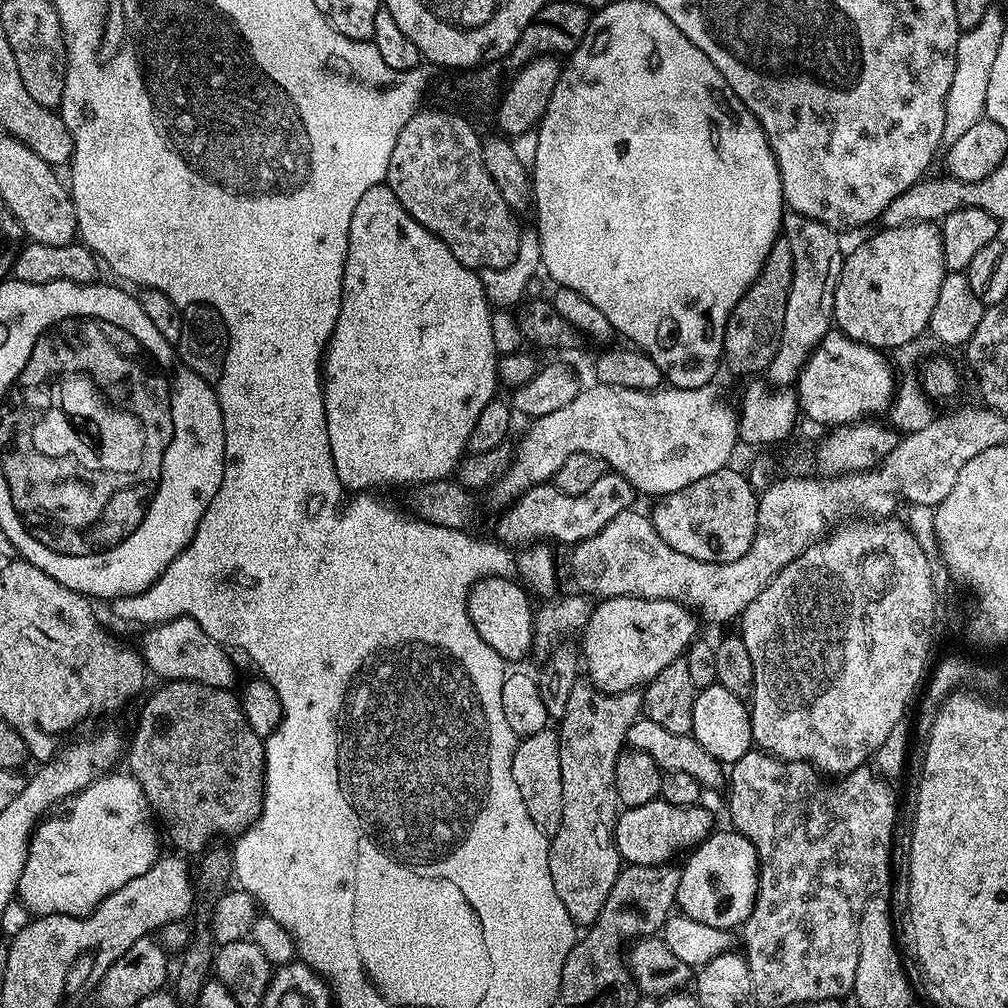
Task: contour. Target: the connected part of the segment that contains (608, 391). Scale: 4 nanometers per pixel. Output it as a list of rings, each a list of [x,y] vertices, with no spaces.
[[[597,383],[596,388],[585,387],[574,398],[574,402],[570,402],[566,406],[562,406],[562,410],[554,410],[553,412],[544,412],[537,415],[536,420],[528,428],[528,434],[521,440],[520,449],[515,449],[512,465],[509,466],[507,472],[504,473],[502,487],[511,494],[519,494],[528,488],[534,487],[536,484],[549,483],[555,477],[556,472],[562,466],[562,462],[566,462],[566,458],[570,458],[570,454],[578,454],[579,452],[589,452],[598,458],[602,458],[608,463],[609,469],[613,472],[619,472],[631,482],[633,489],[637,493],[645,492],[651,498],[659,498],[670,494],[674,490],[682,490],[686,486],[690,486],[690,482],[698,482],[698,478],[706,478],[706,474],[714,474],[718,470],[729,467],[732,451],[738,445],[738,412],[735,407],[732,408],[724,400],[716,400],[716,396],[711,391],[711,387],[703,388],[674,388],[671,386],[661,386],[654,392],[643,392],[642,390],[630,390],[629,388],[616,388],[615,386],[606,386]]]

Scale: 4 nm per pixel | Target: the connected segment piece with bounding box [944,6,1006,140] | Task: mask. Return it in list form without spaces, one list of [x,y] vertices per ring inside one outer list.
[[[989,7],[982,15],[982,20],[973,29],[961,31],[956,51],[956,65],[954,66],[954,82],[950,82],[950,90],[944,99],[946,106],[946,124],[944,138],[962,138],[974,122],[984,119],[986,106],[986,85],[990,79],[990,69],[994,62],[998,42],[1002,42],[1002,34],[1006,31],[1004,16],[995,12],[995,7]]]

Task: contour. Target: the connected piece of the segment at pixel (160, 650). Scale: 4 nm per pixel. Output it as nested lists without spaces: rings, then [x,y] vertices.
[[[176,616],[173,620],[166,620],[147,629],[142,647],[142,659],[147,671],[161,676],[161,681],[189,680],[205,684],[211,688],[231,689],[236,680],[236,668],[232,665],[229,649],[216,643],[189,616]]]

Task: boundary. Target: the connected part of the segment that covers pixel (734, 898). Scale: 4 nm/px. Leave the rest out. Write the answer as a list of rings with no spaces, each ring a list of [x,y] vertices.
[[[713,831],[691,849],[689,858],[680,868],[680,881],[676,895],[676,908],[683,915],[689,916],[694,922],[703,922],[705,926],[739,929],[748,920],[752,907],[756,901],[756,891],[760,885],[760,863],[756,857],[754,846],[738,831]]]

